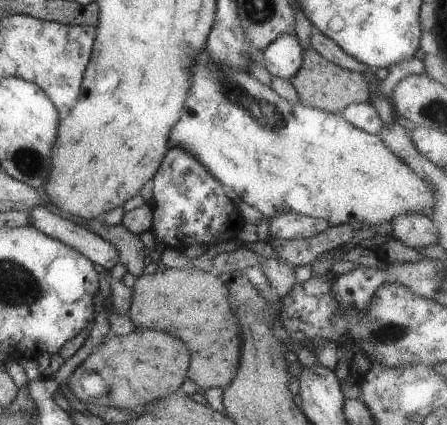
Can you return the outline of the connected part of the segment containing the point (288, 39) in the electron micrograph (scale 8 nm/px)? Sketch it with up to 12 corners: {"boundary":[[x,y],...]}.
{"boundary":[[295,32],[276,37],[258,55],[270,75],[290,79],[304,49]]}

